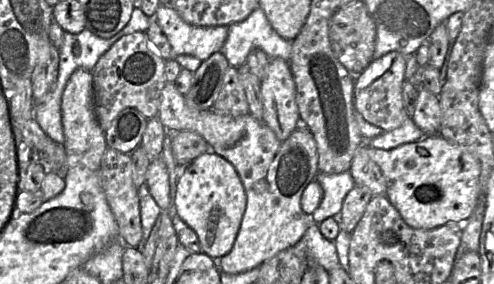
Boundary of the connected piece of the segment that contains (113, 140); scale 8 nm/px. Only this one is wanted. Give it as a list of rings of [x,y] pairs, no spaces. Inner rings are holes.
[[[136,108],[123,109],[104,132],[107,147],[131,154],[140,145],[147,123]]]

